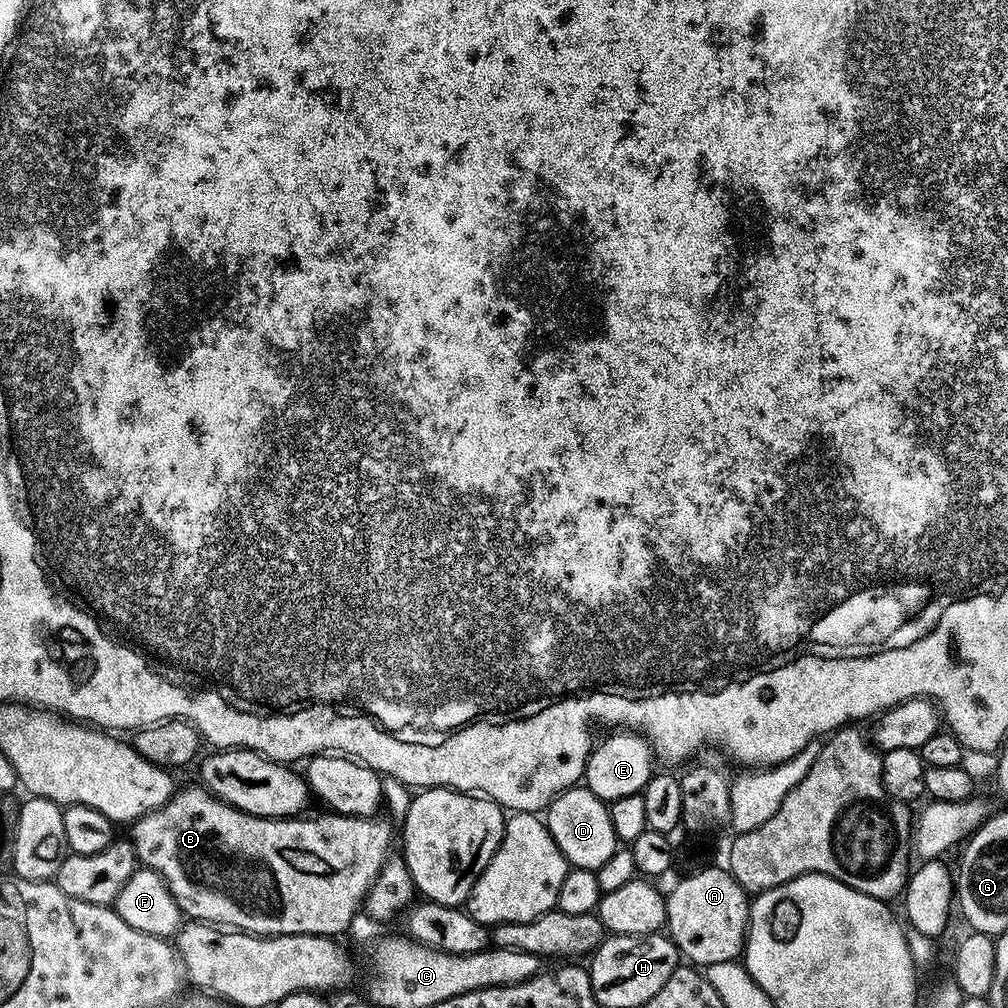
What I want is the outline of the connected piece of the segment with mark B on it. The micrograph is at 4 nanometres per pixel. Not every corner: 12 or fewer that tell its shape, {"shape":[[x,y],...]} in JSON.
{"shape":[[184,788],[131,825],[189,921],[339,937],[381,818]]}

